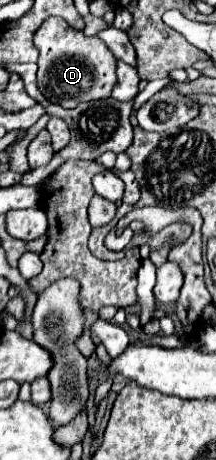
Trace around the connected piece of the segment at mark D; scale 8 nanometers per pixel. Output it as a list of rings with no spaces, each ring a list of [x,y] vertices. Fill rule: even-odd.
[[[49,17],[35,31],[33,45],[39,49],[37,85],[47,99],[57,101],[63,107],[75,107],[81,101],[105,99],[111,95],[117,81],[115,55],[99,37],[87,37],[69,27],[61,17]]]

